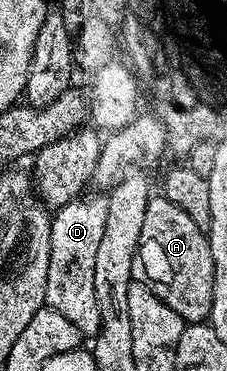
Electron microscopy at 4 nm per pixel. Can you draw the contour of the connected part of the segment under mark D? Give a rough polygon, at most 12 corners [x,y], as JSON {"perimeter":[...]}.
{"perimeter":[[108,197],[50,219],[45,305],[79,335],[102,325],[94,287]]}

